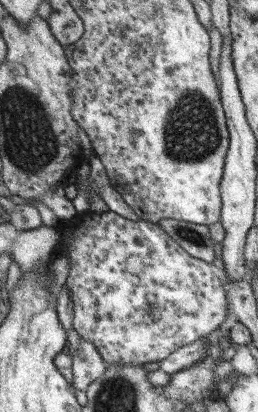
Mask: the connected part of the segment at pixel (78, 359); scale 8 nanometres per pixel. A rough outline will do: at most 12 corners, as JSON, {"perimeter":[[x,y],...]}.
{"perimeter":[[81,338],[71,356],[75,390],[86,391],[104,375],[106,362]]}

